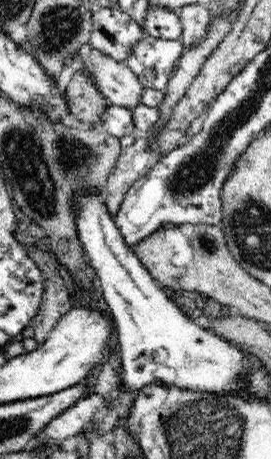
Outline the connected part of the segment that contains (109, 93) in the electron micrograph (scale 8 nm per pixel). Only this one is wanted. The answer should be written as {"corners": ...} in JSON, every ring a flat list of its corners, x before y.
{"corners":[[91,43,83,45,74,58,81,63,82,69,92,77,94,86,111,104,129,109,141,104,144,87,125,61,115,61,95,49]]}

